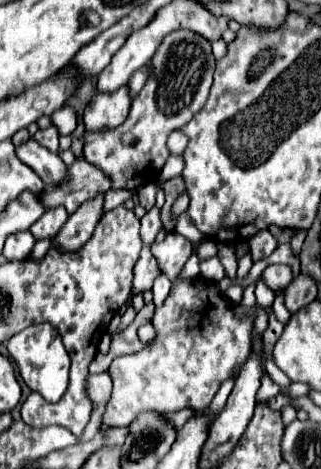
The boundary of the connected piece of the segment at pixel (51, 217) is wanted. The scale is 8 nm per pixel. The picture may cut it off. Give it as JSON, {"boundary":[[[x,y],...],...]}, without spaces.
{"boundary":[[[55,207],[53,211],[45,211],[33,225],[31,225],[31,233],[35,239],[49,239],[55,237],[57,231],[63,227],[63,223],[67,221],[69,213],[65,211],[65,207]]]}

